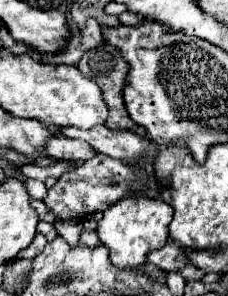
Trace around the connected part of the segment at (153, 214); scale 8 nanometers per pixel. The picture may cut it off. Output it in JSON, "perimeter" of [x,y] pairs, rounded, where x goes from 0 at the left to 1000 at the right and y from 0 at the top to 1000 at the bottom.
{"perimeter":[[[553,662],[500,696],[456,709],[456,736],[430,750],[430,804],[482,838],[482,878],[535,912],[588,912],[640,892],[640,865],[693,845],[737,811],[737,757],[754,743],[754,703],[719,676],[640,662]]]}

